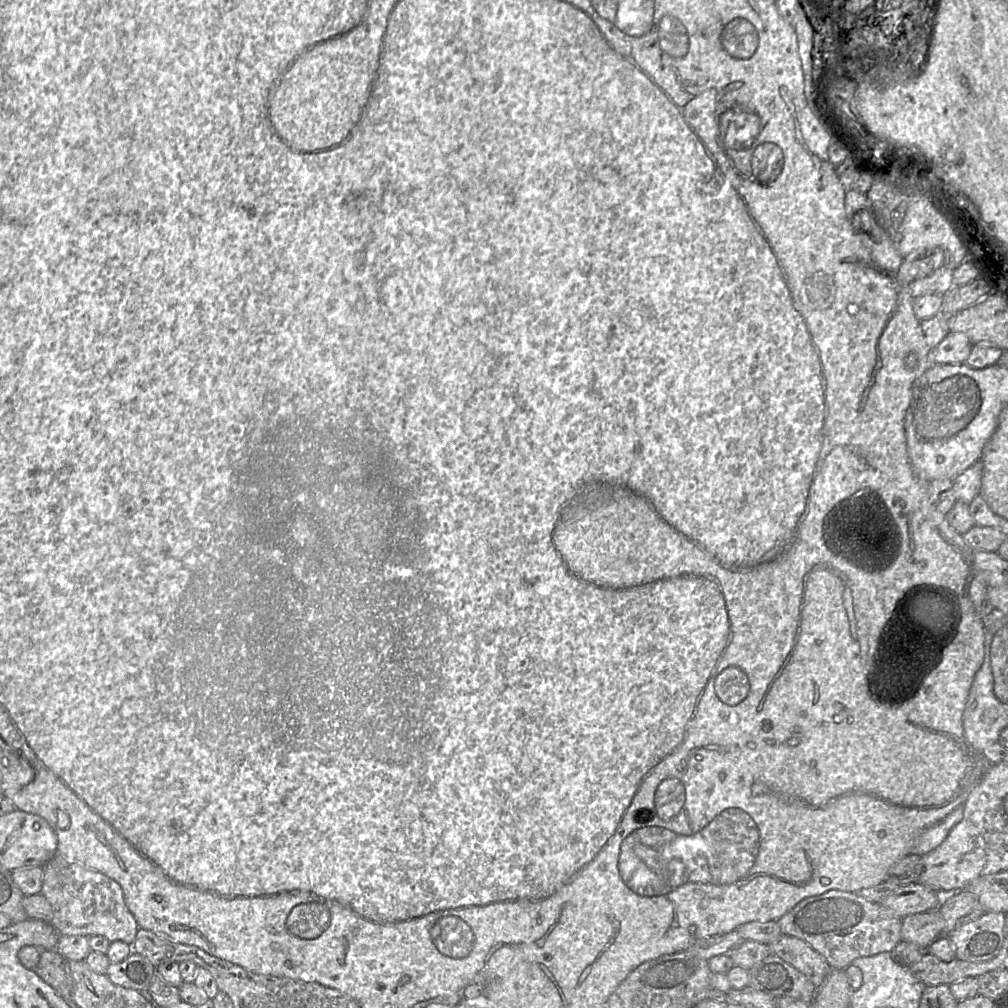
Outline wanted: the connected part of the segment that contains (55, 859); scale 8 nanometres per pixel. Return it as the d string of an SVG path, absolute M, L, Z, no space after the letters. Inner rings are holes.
M55 854L43 868L41 894L52 906L53 918L51 925L59 935L63 936L103 936L110 942L122 941L131 945L136 937L139 926L128 909L120 885L108 876L71 862L59 854Z

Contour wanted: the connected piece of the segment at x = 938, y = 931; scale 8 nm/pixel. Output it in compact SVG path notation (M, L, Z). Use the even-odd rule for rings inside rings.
M937 910L912 914L902 918L902 940L914 943L923 950L943 935L944 920Z

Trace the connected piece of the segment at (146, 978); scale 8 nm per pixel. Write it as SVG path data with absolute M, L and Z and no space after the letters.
M132 952L120 963L110 963L106 976L115 985L136 991L148 990L156 968L145 957Z

